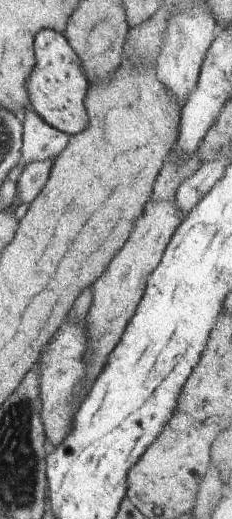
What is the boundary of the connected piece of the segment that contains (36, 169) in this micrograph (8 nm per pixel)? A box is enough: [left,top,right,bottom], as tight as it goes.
[17,158,54,203]

